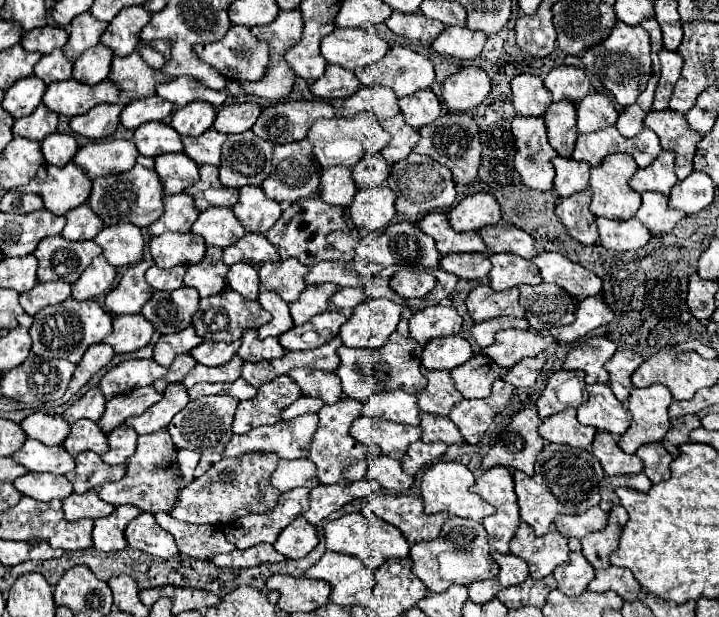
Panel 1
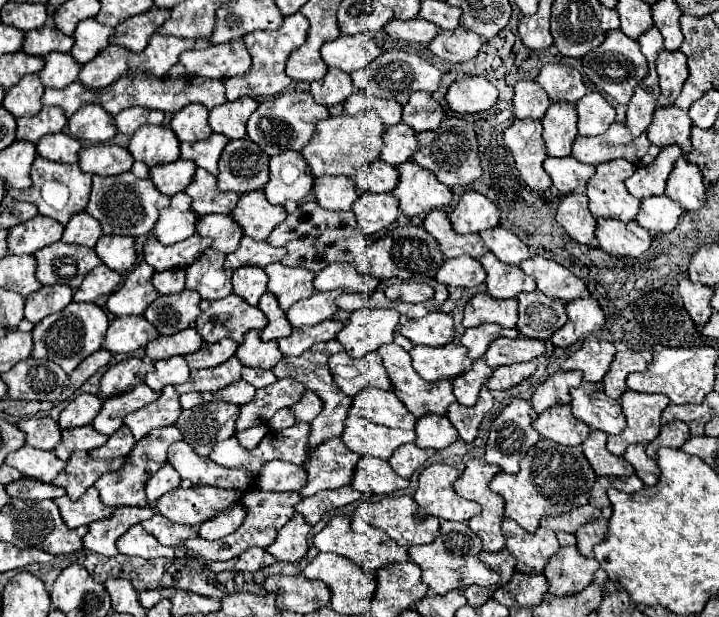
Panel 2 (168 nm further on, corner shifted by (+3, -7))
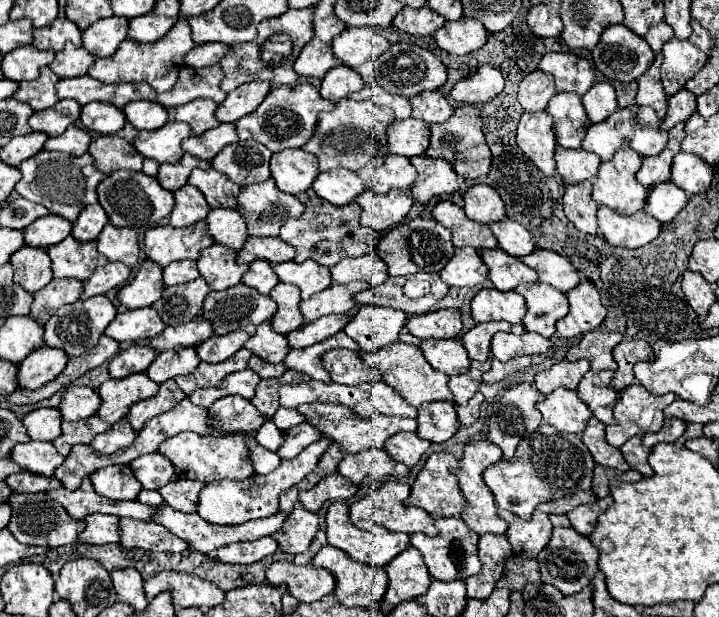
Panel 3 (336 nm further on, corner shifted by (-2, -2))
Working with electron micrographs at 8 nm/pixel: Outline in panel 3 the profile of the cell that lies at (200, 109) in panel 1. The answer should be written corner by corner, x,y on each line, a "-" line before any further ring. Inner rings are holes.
197,98
197,100
191,100
183,106
179,106
175,118
179,122
187,122
191,126
191,134
199,136
219,124
215,118
215,110
217,110
217,104
213,100

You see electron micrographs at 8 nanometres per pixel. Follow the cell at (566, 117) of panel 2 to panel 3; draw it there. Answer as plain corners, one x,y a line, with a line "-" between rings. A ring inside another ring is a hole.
573,92
555,94
547,106
547,112
553,116
553,132
557,144
563,148
581,148
581,140
591,126
581,98

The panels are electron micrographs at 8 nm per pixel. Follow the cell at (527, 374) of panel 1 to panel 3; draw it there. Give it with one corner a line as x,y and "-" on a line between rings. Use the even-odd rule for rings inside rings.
521,356
521,358
509,360
509,362
501,362
501,360
491,360
491,362
493,362
491,370
483,374
483,382
487,382
487,384
491,384
491,382
501,382
501,380
507,378
509,374
515,374
517,370
531,366
531,356

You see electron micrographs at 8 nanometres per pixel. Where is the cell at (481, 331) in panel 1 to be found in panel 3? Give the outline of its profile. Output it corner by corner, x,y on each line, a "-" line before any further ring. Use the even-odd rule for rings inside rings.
485,322
485,324
473,326
461,338
465,350
469,352
469,358
471,360
487,360
491,338
497,332
511,332
511,324
509,322

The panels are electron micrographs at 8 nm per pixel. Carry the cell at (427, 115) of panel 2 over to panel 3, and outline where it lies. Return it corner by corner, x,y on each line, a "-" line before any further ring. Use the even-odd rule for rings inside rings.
425,90
419,96
411,98
411,116
427,124
445,122
453,116
453,106
447,102
441,90

